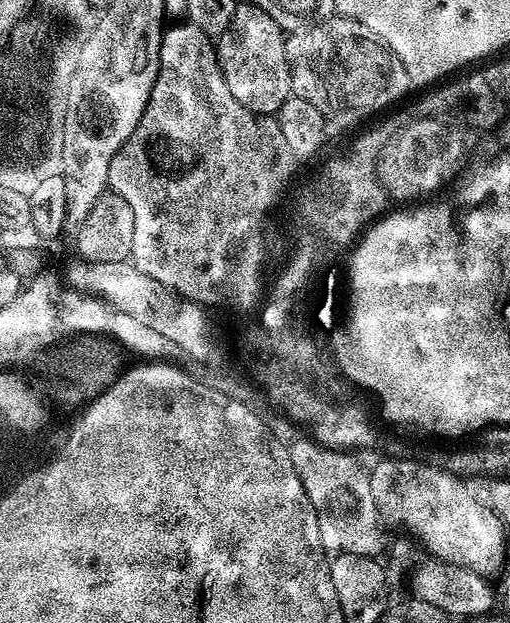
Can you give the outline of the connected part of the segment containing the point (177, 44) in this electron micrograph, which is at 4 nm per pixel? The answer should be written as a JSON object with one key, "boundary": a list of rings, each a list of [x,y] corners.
{"boundary":[[[190,21],[170,26],[163,33],[159,50],[159,72],[153,85],[153,93],[149,93],[149,105],[145,105],[145,113],[141,113],[141,121],[137,129],[133,129],[129,141],[125,141],[125,145],[117,149],[113,161],[109,161],[108,188],[114,194],[120,195],[125,205],[129,205],[129,209],[133,209],[133,249],[130,262],[134,263],[137,269],[141,269],[141,273],[153,277],[153,281],[161,281],[161,285],[165,285],[170,291],[187,291],[187,299],[190,295],[195,295],[199,287],[215,283],[215,279],[219,279],[219,271],[223,271],[223,251],[227,251],[227,243],[231,243],[231,239],[235,239],[235,235],[239,235],[239,231],[243,231],[243,227],[247,227],[247,223],[251,223],[255,215],[264,218],[271,202],[278,197],[283,182],[291,175],[291,163],[293,164],[293,156],[289,145],[285,145],[278,118],[255,115],[245,109],[245,105],[241,105],[241,101],[237,101],[233,93],[229,93],[229,85],[225,85],[225,77],[219,68],[219,53],[212,36],[197,29]]]}

